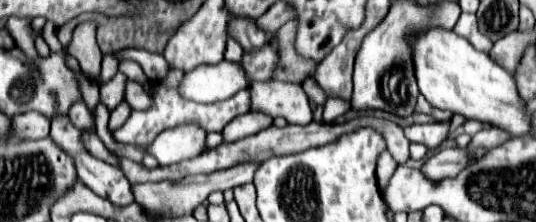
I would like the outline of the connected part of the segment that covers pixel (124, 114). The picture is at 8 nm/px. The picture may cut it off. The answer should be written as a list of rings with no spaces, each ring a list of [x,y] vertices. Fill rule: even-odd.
[[[122,102],[122,104],[118,104],[118,106],[112,110],[112,114],[110,114],[108,130],[110,130],[110,132],[114,132],[116,128],[120,128],[120,126],[126,122],[126,118],[128,118],[130,110],[132,110],[132,108],[128,106],[128,102]]]

